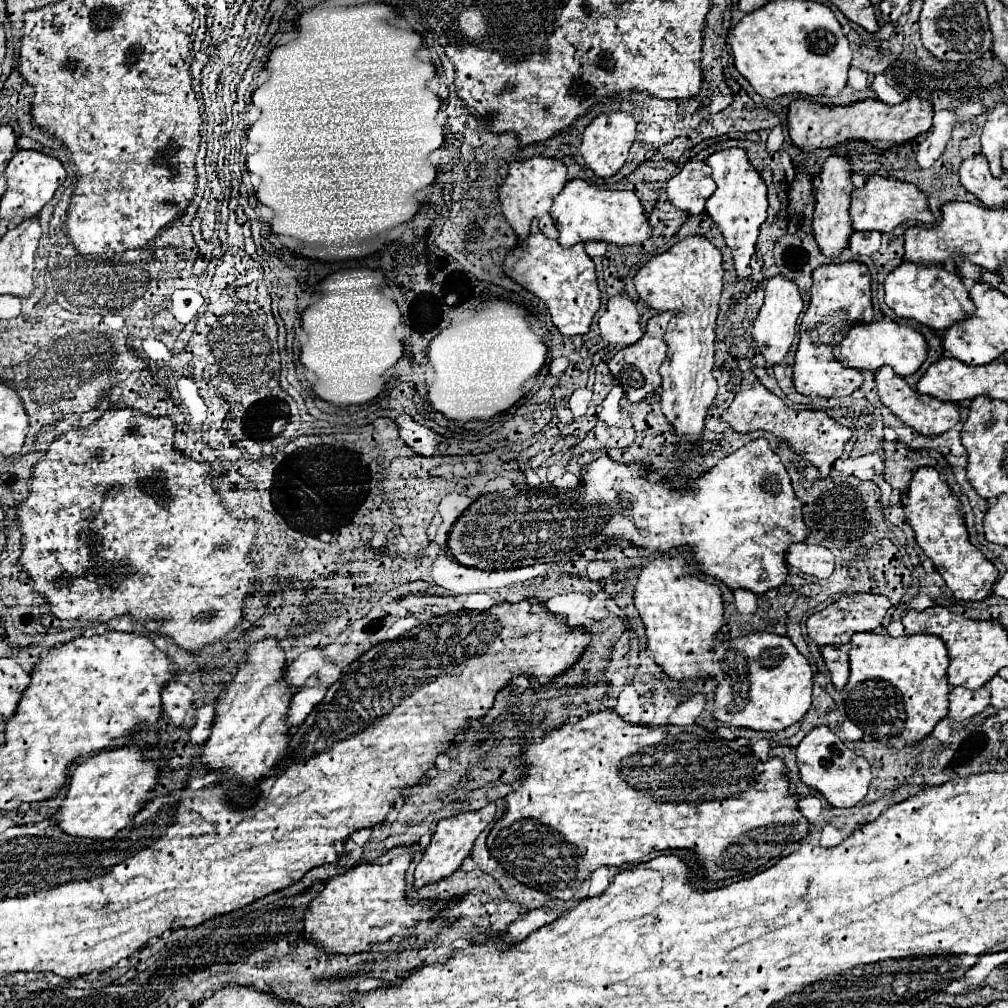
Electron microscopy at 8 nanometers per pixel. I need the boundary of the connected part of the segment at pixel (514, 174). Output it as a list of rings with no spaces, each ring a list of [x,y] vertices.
[[[532,157],[524,163],[512,163],[508,169],[508,177],[500,189],[500,203],[502,203],[502,213],[506,217],[506,221],[510,223],[510,227],[516,231],[518,235],[518,243],[524,243],[528,239],[528,231],[530,231],[530,223],[534,219],[538,219],[540,223],[540,231],[548,237],[548,239],[558,239],[558,229],[550,217],[550,207],[556,199],[556,195],[564,189],[564,185],[568,183],[566,177],[566,165],[558,159],[550,159],[550,157]]]

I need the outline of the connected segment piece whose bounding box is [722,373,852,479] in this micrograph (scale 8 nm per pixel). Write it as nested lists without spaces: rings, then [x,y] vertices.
[[[746,373],[740,391],[736,393],[730,407],[722,413],[722,419],[738,433],[750,433],[756,429],[764,429],[774,433],[778,439],[788,441],[792,451],[806,453],[806,459],[818,467],[820,477],[826,479],[834,461],[842,455],[846,441],[852,437],[852,431],[840,423],[836,423],[832,417],[828,417],[824,411],[796,411],[792,407],[786,407],[780,397],[776,397],[772,391],[768,391],[752,373]]]

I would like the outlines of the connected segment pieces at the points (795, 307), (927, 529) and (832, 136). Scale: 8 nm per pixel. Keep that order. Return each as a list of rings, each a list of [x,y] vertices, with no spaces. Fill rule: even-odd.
[[[776,275],[768,281],[766,285],[766,299],[764,299],[764,305],[758,313],[758,317],[754,319],[754,327],[752,327],[752,337],[756,339],[764,359],[770,363],[770,365],[776,365],[776,363],[782,363],[792,341],[794,341],[794,335],[796,335],[796,321],[798,321],[798,315],[802,311],[804,303],[802,303],[802,297],[798,293],[798,287],[788,281],[786,277],[782,275]]]
[[[934,467],[916,469],[902,505],[908,523],[916,533],[918,545],[922,547],[926,557],[932,559],[936,571],[944,577],[954,597],[964,601],[986,599],[994,589],[994,583],[998,579],[998,569],[982,555],[982,551],[978,551],[970,543],[962,515],[962,503]]]
[[[910,97],[900,105],[886,105],[880,99],[858,101],[848,107],[826,107],[806,99],[796,99],[788,111],[788,133],[802,151],[836,147],[846,141],[864,141],[876,149],[890,149],[926,133],[932,127],[932,105],[920,97]]]

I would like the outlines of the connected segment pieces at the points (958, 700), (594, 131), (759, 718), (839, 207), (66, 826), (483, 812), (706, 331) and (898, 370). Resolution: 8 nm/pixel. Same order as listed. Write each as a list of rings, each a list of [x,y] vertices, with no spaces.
[[[952,687],[948,717],[952,721],[964,721],[976,713],[982,713],[988,705],[990,705],[990,697],[986,687],[980,687],[976,691],[964,687]]]
[[[606,113],[596,117],[582,133],[582,145],[580,153],[586,161],[586,165],[598,175],[598,177],[612,177],[614,173],[620,171],[620,167],[628,159],[628,151],[634,143],[636,135],[636,121],[628,113]]]
[[[658,555],[646,565],[640,567],[638,583],[634,589],[634,605],[644,621],[648,649],[654,653],[654,661],[670,675],[672,679],[698,679],[714,677],[718,681],[714,697],[714,717],[726,721],[734,727],[750,727],[754,731],[782,731],[798,723],[812,703],[812,669],[808,659],[796,649],[796,645],[774,633],[754,633],[734,641],[716,639],[718,629],[722,627],[722,595],[720,589],[712,583],[706,583],[692,571],[692,563],[686,557],[678,555]]]
[[[836,151],[830,155],[820,171],[818,189],[816,189],[816,207],[812,217],[812,231],[820,245],[820,251],[826,257],[838,257],[840,251],[848,245],[848,237],[852,233],[852,221],[850,221],[850,193],[852,193],[852,181],[850,181],[850,165],[846,161],[846,151]]]
[[[134,747],[102,751],[80,763],[70,779],[64,803],[56,813],[60,829],[76,837],[112,839],[134,819],[134,815],[148,801],[150,791],[154,791],[154,787],[158,785],[158,763],[160,759],[146,759],[142,749]]]
[[[488,803],[486,807],[482,807],[478,811],[460,811],[458,815],[442,819],[436,827],[436,833],[432,835],[432,841],[430,841],[428,849],[424,851],[422,861],[416,867],[416,873],[414,873],[416,887],[422,887],[422,885],[428,885],[428,883],[434,883],[434,881],[440,881],[440,879],[452,875],[462,865],[464,857],[470,855],[476,837],[494,819],[494,813],[496,813],[494,803]]]
[[[686,237],[674,247],[670,247],[666,253],[652,257],[634,277],[636,291],[644,303],[648,303],[656,311],[676,311],[676,317],[672,317],[664,335],[668,355],[660,367],[660,405],[666,419],[670,419],[676,435],[686,439],[700,439],[704,431],[706,411],[716,399],[718,383],[712,377],[714,351],[708,349],[714,349],[714,329],[722,291],[722,273],[724,271],[720,251],[704,237]]]
[[[872,321],[872,323],[860,323],[850,329],[850,333],[844,337],[840,345],[834,349],[836,361],[840,361],[844,367],[854,369],[868,369],[876,373],[880,367],[892,367],[896,375],[908,377],[914,375],[920,365],[924,363],[928,355],[928,343],[914,327],[894,321]]]

